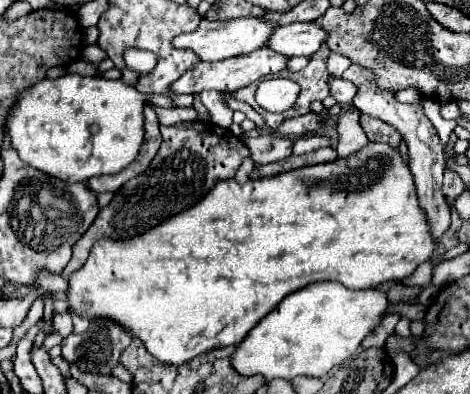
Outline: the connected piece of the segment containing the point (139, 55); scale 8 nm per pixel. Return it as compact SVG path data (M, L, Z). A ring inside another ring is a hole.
M128 48L124 50L124 62L126 62L126 68L138 72L138 74L148 74L156 64L157 59L152 52L146 52L146 50L140 50L140 48Z

